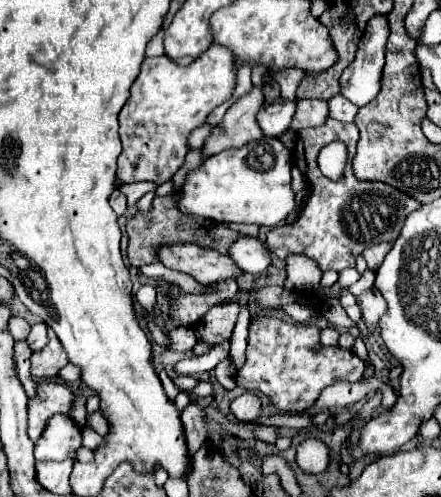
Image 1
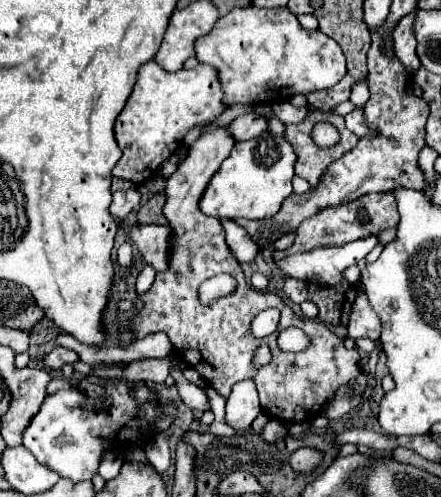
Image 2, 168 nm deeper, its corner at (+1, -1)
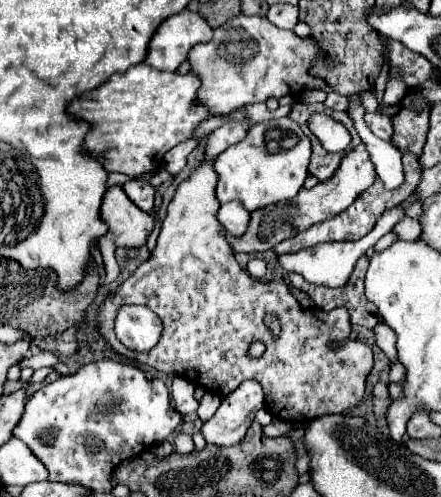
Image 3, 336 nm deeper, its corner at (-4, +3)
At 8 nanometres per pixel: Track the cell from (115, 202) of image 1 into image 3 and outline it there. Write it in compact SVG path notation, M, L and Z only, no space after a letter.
M128 181L122 189L142 211L150 211L154 207L154 187L150 187L146 181Z

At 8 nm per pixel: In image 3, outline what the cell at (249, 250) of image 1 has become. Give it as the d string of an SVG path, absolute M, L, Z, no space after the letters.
M230 201L230 203L220 207L218 219L230 235L242 237L246 233L246 227L248 227L250 213L246 209L242 209L242 205L238 205L238 201Z

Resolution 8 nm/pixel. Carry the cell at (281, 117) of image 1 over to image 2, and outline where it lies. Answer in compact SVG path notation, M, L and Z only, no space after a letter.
M253 113L239 115L227 125L227 133L235 141L249 141L259 137L263 131L267 131L267 121L263 117L253 117Z

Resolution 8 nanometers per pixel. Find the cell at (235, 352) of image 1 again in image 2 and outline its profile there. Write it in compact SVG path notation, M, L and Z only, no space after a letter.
M275 308L262 311L251 323L251 333L257 338L265 337L276 330L280 312Z

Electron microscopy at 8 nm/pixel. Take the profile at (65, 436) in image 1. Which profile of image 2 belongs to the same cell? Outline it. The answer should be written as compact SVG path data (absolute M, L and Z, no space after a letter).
M115 381L105 385L105 395L99 399L87 397L77 387L61 389L47 395L41 409L35 413L33 421L25 427L23 445L33 453L33 457L59 473L63 479L91 481L99 469L99 463L107 451L113 451L117 441L137 441L141 431L151 427L159 417L159 403L147 401L139 405L133 397L133 385L125 381Z

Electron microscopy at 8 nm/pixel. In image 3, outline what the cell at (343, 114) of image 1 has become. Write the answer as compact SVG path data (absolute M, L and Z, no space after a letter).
M366 113L364 115L364 121L366 121L366 125L368 125L368 129L376 135L376 137L380 137L380 139L384 139L384 141L388 141L390 137L392 137L392 121L390 121L390 117L388 115L384 115L384 113Z

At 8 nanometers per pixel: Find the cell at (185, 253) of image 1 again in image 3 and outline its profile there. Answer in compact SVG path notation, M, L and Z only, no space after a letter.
M110 187L102 199L102 219L108 223L108 233L100 239L100 253L104 257L104 265L106 265L105 283L114 282L119 273L120 267L115 259L114 251L116 247L142 247L148 243L148 235L154 231L154 219L150 217L150 213L144 213L142 209L138 209L122 191L122 187Z

